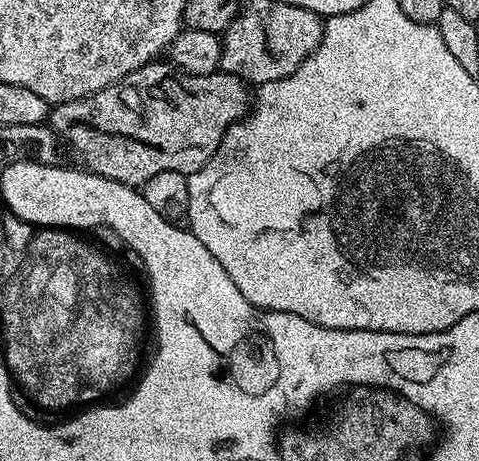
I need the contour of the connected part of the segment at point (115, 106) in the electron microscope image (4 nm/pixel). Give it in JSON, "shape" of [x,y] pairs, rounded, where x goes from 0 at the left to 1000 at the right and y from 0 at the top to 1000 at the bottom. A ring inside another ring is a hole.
{"shape":[[[315,132],[267,158],[251,176],[173,215],[106,230],[100,271],[171,345],[169,360],[194,380],[238,388],[282,410],[294,408],[326,375],[407,380],[455,330],[468,289],[509,256],[526,232],[526,197],[516,174],[453,152],[424,163],[378,154],[353,134]]]}

